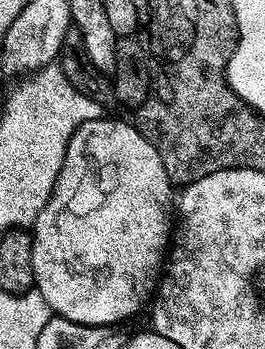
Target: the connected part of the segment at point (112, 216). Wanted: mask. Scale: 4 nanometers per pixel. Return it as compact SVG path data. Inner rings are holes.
M107 115L96 117L93 121L82 123L74 131L74 135L68 140L66 151L62 154L56 171L56 181L52 184L52 194L42 207L36 224L31 226L33 266L35 277L35 290L41 293L51 310L57 315L71 322L82 323L83 325L100 326L115 325L124 323L144 303L149 300L148 294L155 292L161 276L164 262L170 245L170 238L174 230L174 186L172 180L166 175L166 167L154 151L154 147L147 139L136 130L135 124L124 121L111 121Z

